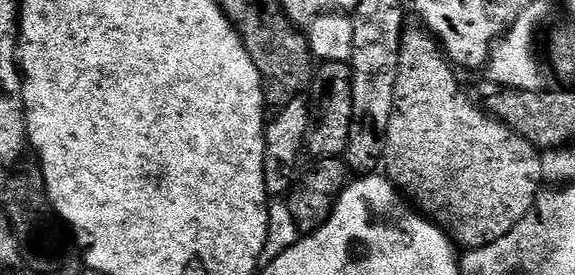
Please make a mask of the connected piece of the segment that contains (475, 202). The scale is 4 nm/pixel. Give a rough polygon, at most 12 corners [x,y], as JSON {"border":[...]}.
{"border":[[402,39],[386,177],[464,251],[544,185],[541,154]]}

